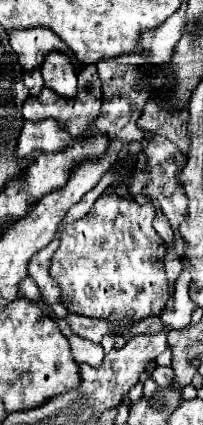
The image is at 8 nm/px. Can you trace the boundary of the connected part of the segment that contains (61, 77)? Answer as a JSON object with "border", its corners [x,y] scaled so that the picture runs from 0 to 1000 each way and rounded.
{"border":[[[246,122],[217,151],[197,155],[197,169],[217,184],[217,202],[286,212],[305,231],[355,231],[379,224],[379,174],[325,127]]]}

